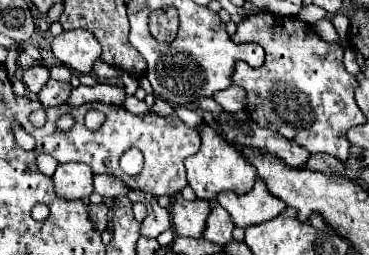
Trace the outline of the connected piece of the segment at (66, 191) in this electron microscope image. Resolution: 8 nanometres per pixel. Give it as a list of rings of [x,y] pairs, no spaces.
[[[66,163],[58,165],[56,173],[52,175],[54,191],[58,191],[58,197],[64,199],[84,199],[90,197],[94,191],[92,187],[92,169],[86,163]]]

